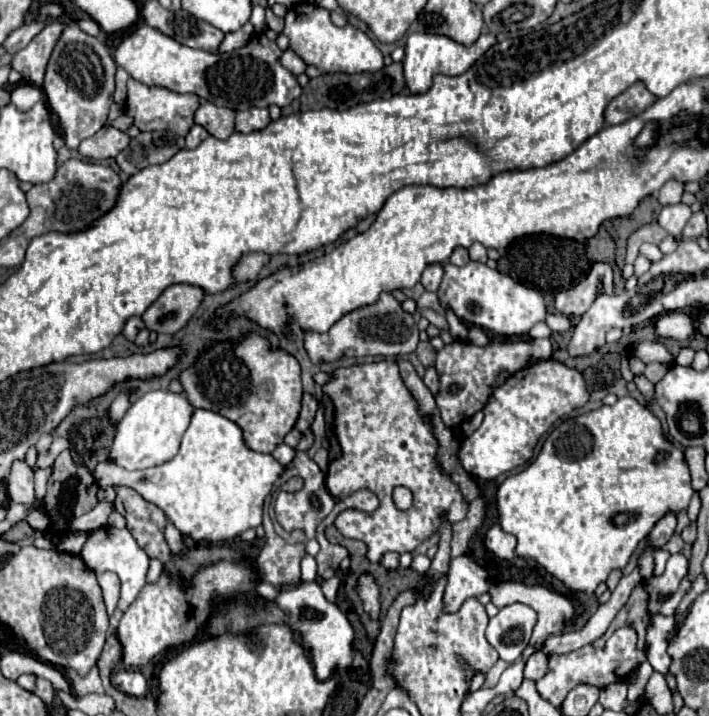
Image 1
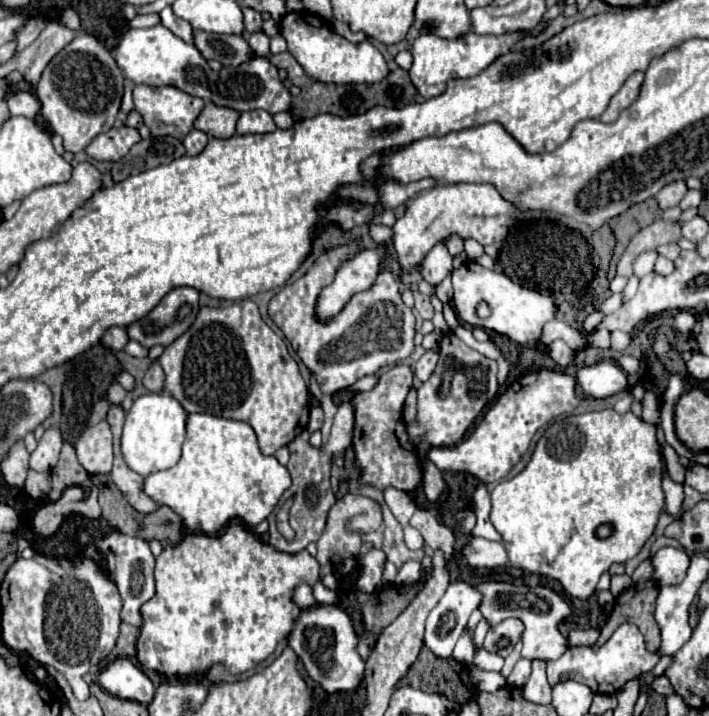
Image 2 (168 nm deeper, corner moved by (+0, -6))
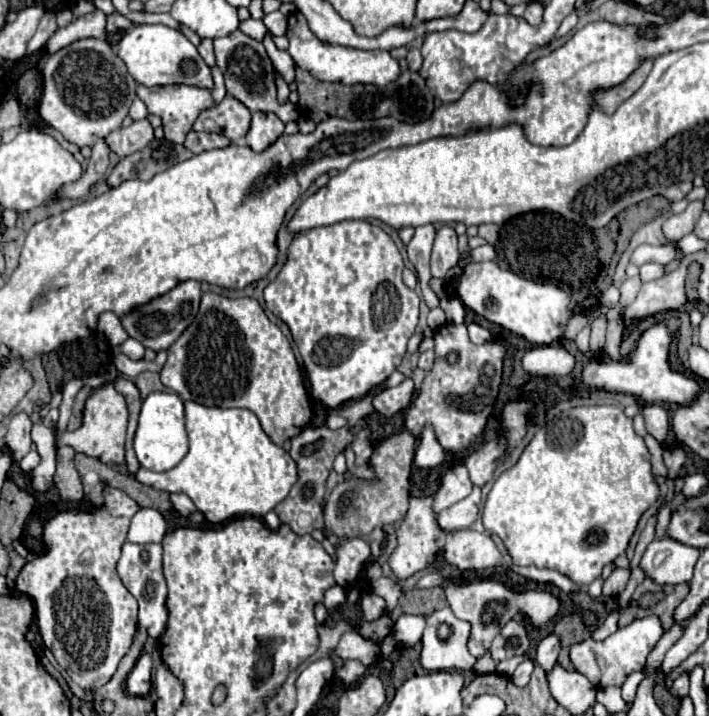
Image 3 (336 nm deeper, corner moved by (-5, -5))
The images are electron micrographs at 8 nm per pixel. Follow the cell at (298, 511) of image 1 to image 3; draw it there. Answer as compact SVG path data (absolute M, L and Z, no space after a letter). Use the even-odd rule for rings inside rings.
M327 425L311 429L305 427L297 437L291 439L291 457L299 465L299 479L291 487L289 495L275 507L275 513L281 517L281 523L287 523L297 535L311 533L313 529L323 529L323 495L325 495L325 481L333 469L333 459L345 451L349 443L353 443L355 429L345 427L331 431Z

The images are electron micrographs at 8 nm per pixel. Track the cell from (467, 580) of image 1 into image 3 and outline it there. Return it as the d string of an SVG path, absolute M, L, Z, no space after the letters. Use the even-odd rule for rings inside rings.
M449 607L435 611L427 617L427 627L423 633L423 647L421 647L421 665L427 671L447 671L447 669L461 669L461 671L473 671L475 669L475 657L467 651L467 639L469 639L471 625L467 621L461 621L453 615Z

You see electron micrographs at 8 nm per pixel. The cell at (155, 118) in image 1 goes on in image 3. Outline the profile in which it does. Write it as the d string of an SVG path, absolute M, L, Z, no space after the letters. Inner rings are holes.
M167 85L167 87L137 87L137 97L147 105L149 113L159 115L163 119L165 139L173 143L183 143L185 135L191 131L197 115L209 107L213 107L213 97L209 89L191 87L191 85Z

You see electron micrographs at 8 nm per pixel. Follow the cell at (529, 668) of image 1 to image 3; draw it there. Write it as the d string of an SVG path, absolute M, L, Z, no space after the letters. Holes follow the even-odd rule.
M527 659L527 661L523 661L523 663L515 669L515 673L511 675L511 681L513 681L517 687L525 687L525 685L529 683L531 671L533 671L533 661Z

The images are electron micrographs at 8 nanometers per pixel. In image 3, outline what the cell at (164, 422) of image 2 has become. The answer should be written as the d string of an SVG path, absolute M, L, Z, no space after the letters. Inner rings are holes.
M151 393L141 407L139 427L135 433L135 453L141 467L151 471L169 471L187 455L187 431L183 401L175 393Z

